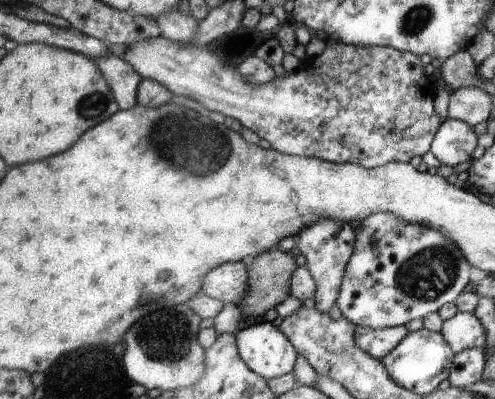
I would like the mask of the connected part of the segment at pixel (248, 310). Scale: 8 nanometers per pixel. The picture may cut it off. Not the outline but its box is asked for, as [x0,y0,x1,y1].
[237,251,296,318]

